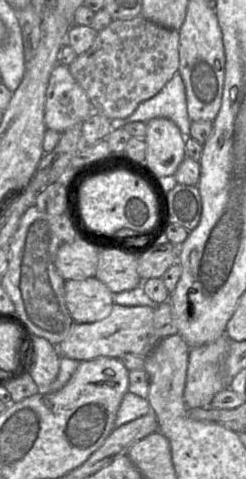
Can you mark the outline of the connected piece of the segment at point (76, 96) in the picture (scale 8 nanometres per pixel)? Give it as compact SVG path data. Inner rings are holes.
M58 63L46 90L44 122L47 129L65 132L83 123L93 112L91 102L68 66Z

